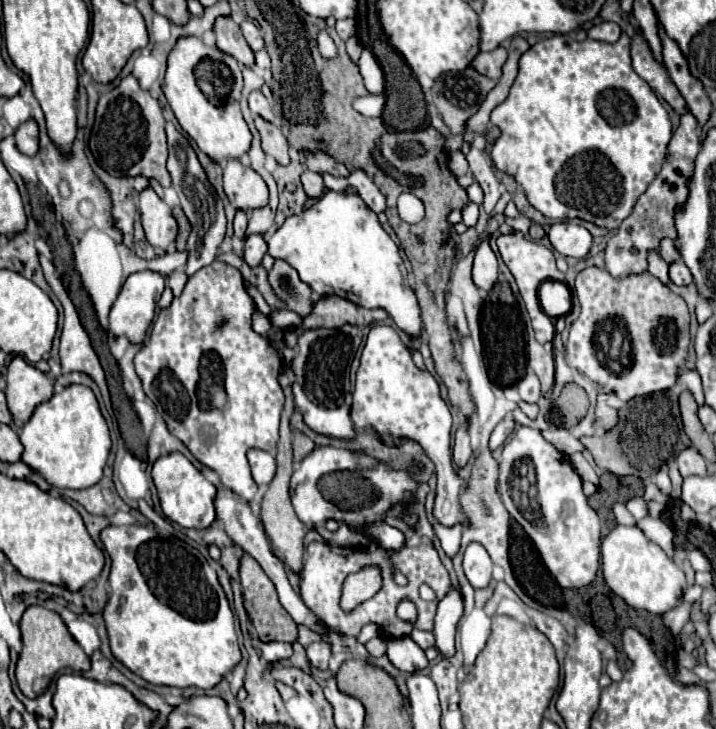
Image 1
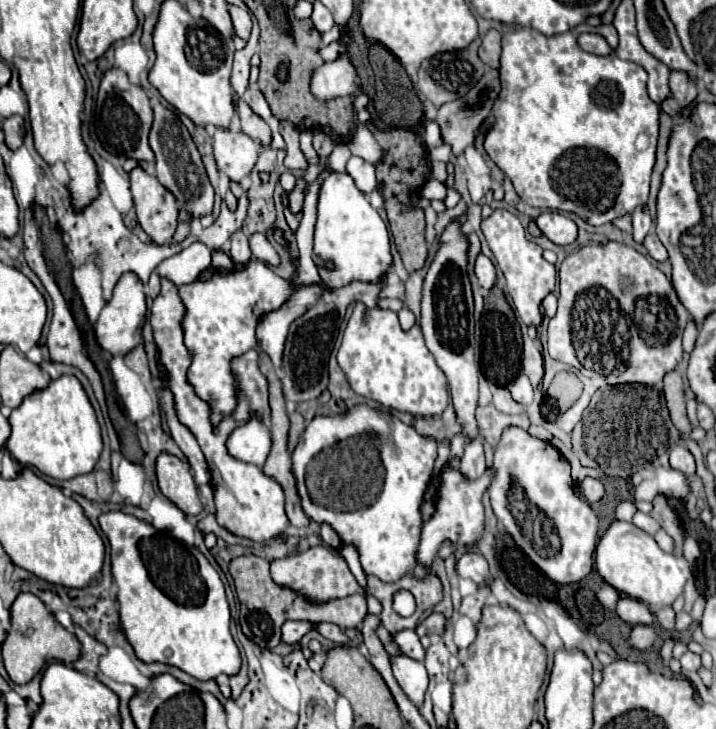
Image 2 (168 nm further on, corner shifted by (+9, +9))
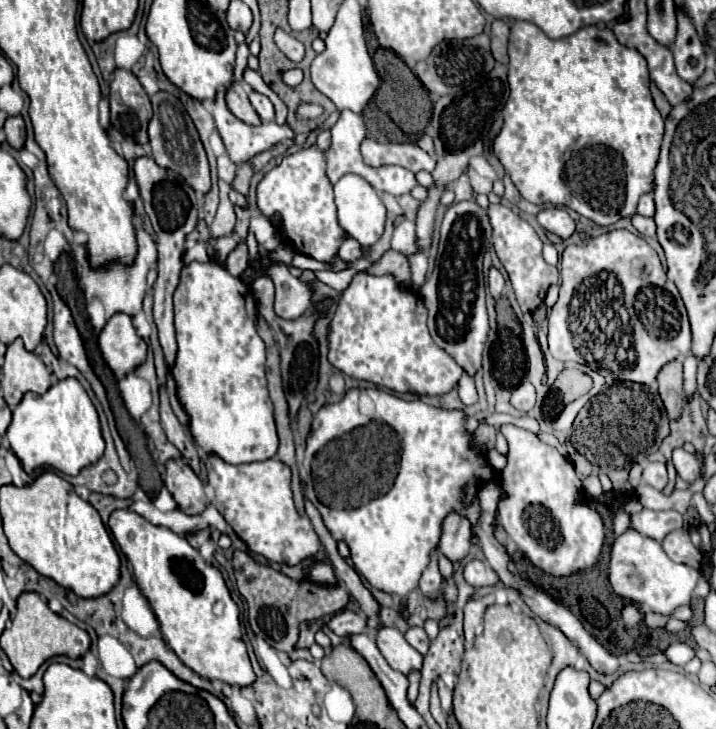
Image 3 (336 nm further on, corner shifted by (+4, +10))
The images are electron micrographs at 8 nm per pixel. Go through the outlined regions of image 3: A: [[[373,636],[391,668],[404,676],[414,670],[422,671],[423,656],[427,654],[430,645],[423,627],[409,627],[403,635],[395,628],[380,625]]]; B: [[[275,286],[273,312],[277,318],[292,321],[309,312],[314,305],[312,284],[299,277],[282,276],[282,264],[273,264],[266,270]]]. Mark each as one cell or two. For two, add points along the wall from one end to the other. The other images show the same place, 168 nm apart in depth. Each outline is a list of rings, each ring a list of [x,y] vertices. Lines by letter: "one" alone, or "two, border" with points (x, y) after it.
A: two, border (405, 635), (404, 638), (422, 656)
B: one

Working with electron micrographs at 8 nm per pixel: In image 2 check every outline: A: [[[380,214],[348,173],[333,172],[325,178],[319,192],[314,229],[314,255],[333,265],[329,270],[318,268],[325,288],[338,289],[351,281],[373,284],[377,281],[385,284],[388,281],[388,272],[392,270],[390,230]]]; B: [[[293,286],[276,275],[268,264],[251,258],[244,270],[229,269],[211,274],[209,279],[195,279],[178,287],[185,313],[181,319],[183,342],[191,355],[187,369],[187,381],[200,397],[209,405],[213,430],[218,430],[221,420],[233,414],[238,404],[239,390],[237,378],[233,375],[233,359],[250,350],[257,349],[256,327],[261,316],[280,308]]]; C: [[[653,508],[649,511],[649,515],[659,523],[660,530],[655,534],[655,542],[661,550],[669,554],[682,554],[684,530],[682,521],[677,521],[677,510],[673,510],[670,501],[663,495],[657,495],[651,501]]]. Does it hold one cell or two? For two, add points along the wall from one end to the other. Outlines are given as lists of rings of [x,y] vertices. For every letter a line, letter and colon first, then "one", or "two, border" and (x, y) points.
A: one
B: one
C: two, border (660, 528), (673, 540), (676, 553)

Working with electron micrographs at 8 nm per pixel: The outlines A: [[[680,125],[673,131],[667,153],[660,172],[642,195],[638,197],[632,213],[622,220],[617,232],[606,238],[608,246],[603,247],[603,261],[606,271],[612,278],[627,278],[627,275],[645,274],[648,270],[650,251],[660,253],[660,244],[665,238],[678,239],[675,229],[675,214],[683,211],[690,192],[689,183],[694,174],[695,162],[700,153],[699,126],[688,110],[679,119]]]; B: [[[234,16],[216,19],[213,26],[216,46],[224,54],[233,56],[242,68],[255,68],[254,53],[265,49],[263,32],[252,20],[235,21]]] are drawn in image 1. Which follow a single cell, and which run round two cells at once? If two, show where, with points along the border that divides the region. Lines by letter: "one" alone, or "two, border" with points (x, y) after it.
A: one
B: two, border (239, 22), (243, 38), (254, 52)

